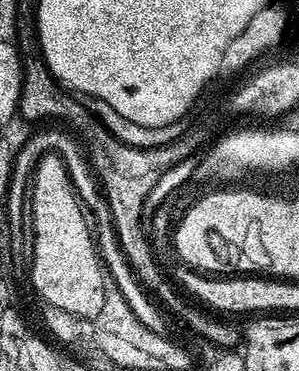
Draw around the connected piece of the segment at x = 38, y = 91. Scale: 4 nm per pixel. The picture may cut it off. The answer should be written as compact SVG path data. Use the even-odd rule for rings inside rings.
M39 56L27 58L24 61L24 90L20 96L19 116L25 117L28 121L40 121L43 117L57 117L60 121L65 121L68 125L73 125L82 136L88 140L88 145L92 148L90 153L90 165L102 186L104 200L108 203L108 209L112 212L112 226L116 229L116 238L120 240L121 251L132 267L141 285L147 287L154 294L155 300L169 314L177 313L194 332L200 337L205 337L208 341L220 345L216 347L232 347L241 340L241 330L236 330L234 326L227 325L224 321L215 321L212 317L207 317L203 308L195 309L192 305L187 305L178 294L172 290L173 282L160 274L160 269L156 266L156 261L152 258L152 249L148 246L149 234L142 231L142 205L146 202L146 197L153 190L158 179L165 175L172 167L180 162L187 162L188 141L192 137L175 137L167 145L152 145L149 149L139 149L137 145L128 145L120 141L115 135L100 122L91 108L87 109L83 105L83 100L77 99L71 92L58 87L47 65Z

